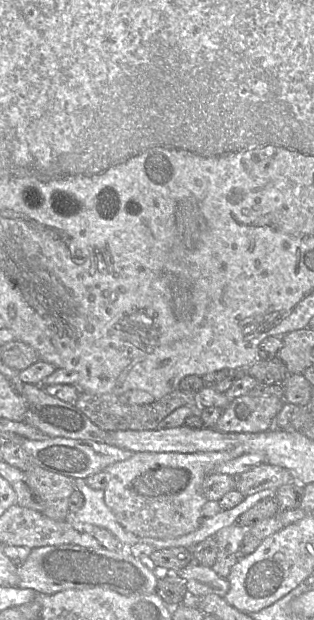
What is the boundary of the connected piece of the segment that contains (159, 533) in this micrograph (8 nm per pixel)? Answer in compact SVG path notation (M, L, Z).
M237 446L231 450L217 452L135 453L129 459L111 464L103 470L109 475L109 481L104 490L104 501L114 514L118 523L126 531L136 536L161 540L185 536L197 530L204 519L201 509L208 500L202 492L203 480L215 473L217 466L242 454L244 453L241 446Z

